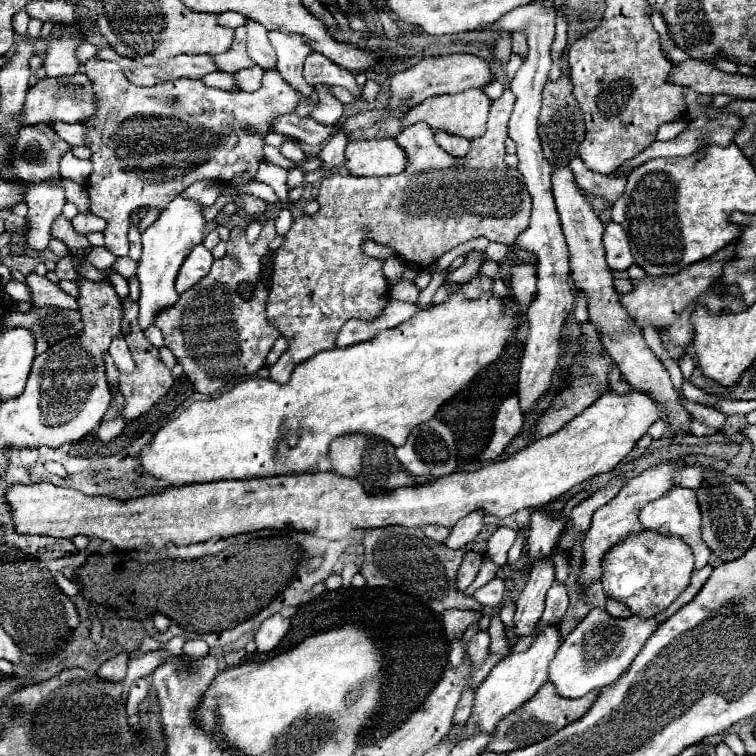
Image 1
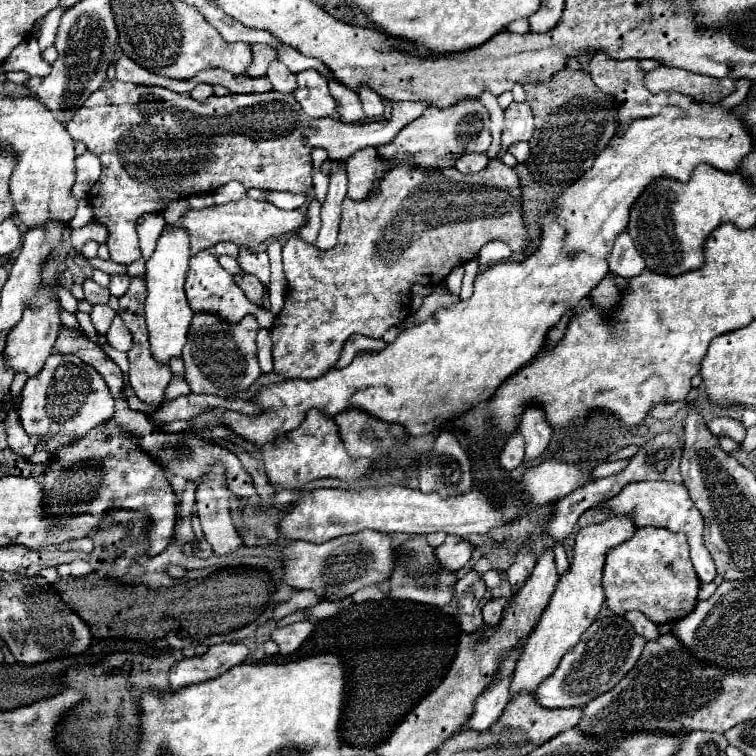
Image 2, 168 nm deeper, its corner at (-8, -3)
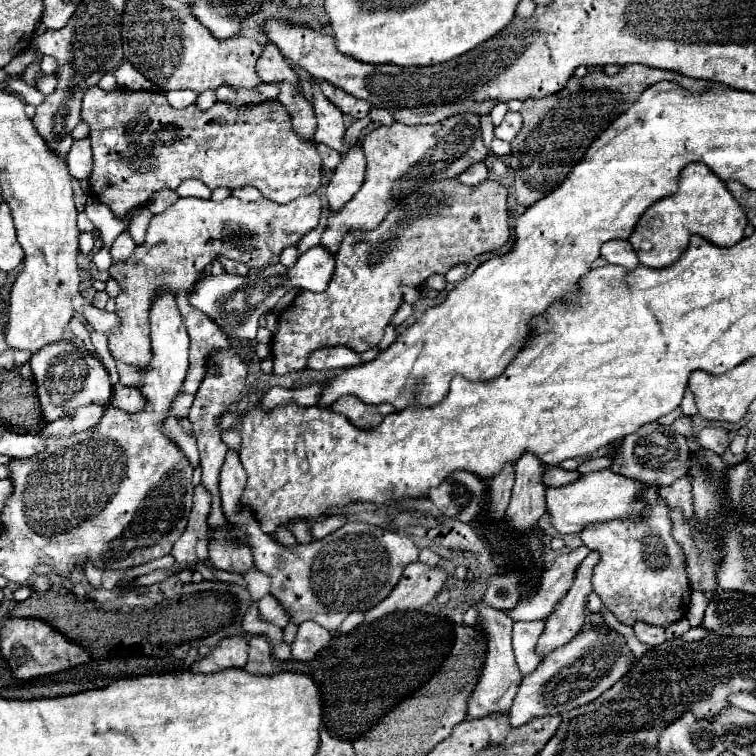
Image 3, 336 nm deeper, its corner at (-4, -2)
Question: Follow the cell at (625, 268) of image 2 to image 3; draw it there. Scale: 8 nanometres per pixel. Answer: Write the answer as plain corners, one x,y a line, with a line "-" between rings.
607,241
601,247
601,257
611,265
621,265
627,271
633,271
639,267
637,251
631,247
629,241

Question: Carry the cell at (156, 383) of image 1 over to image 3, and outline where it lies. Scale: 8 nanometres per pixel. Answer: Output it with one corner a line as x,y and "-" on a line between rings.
307,195
299,197
299,201
291,203
275,203
269,199
261,199
255,203
245,203
237,197
229,197
221,203
217,201
205,201
205,199
179,199
173,203
169,209
163,213
155,215
151,219
151,225
147,229
145,241
135,249
135,253
125,261
125,263
113,263
109,269
109,275
115,277
121,285
121,293
115,299
115,313
121,317
123,325
115,335
109,337
109,351
115,359
135,365
139,369
147,369
151,363
151,343
147,337
147,313
151,307
151,299
159,289
191,289
197,281
197,275
217,259
217,255
225,255
229,259
235,259
239,263
245,263
249,267
265,267
273,255
279,255
285,247
297,243
303,235
313,231
319,223
319,213
321,213
321,199
319,195

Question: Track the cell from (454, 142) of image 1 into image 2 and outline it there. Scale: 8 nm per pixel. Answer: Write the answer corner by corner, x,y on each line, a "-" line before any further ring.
463,154
463,156
457,160
455,168
457,168
459,172
463,172
463,174
471,174
471,172
481,172
487,164
489,164
487,154

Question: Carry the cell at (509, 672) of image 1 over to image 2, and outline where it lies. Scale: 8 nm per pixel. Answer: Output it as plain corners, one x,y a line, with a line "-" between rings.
617,516
607,518
603,524
587,526
579,530
575,538
575,546
573,546
573,560
567,572
559,578
559,584
549,602
549,608
543,612
535,628
535,634
531,634
531,638
527,640
523,648
523,654
517,660
517,666
513,672
513,684
511,684
513,694
533,692
535,686
539,686
539,682
543,682
549,674
555,672
563,654
569,648
573,648
579,642
581,634
597,620
597,614
605,602
605,594
601,586
605,554
609,548
615,548
617,544
629,540
633,532
635,532
633,520
617,518

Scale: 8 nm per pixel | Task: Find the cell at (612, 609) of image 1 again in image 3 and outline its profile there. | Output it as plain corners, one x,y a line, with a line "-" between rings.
639,621
633,625
633,629
635,629
637,639
645,645
659,645
665,641
665,627
651,627
651,625

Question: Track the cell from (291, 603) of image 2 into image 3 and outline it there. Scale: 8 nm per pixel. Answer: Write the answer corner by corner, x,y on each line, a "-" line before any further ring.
265,595
257,601
257,607
259,607
259,617
267,623
273,623
277,627
285,627
287,621
289,621
289,611
273,597
273,595

